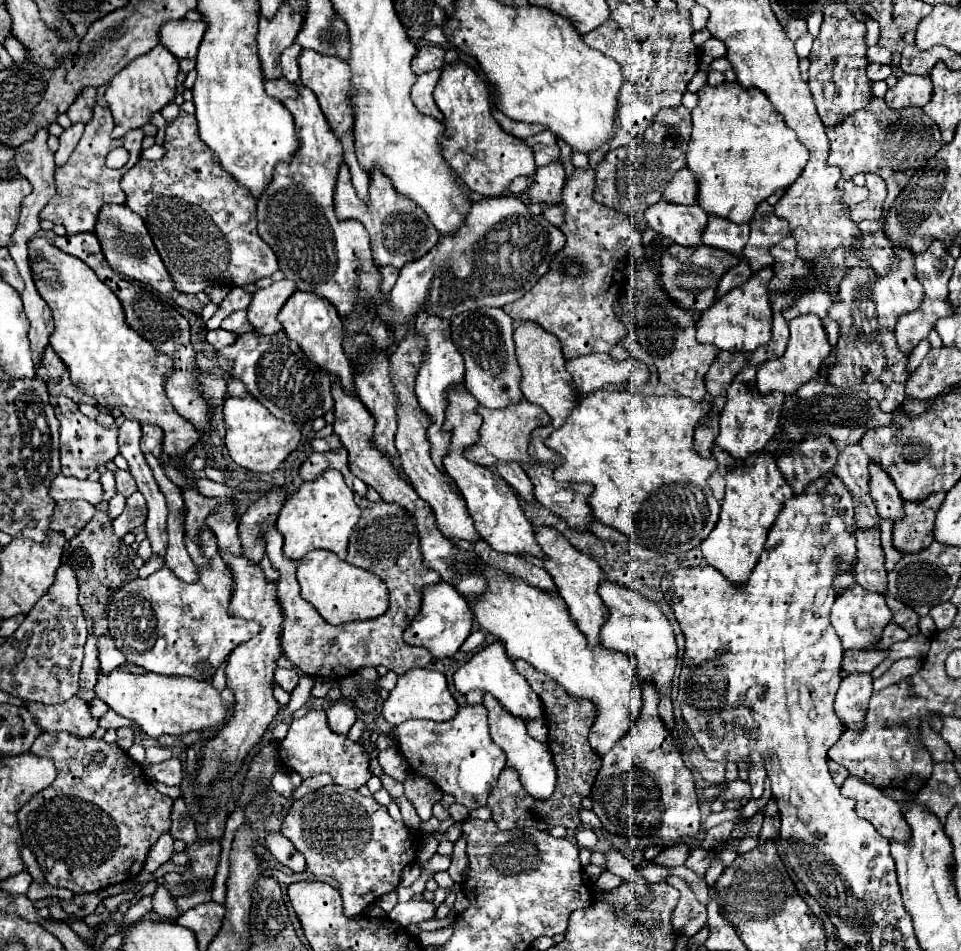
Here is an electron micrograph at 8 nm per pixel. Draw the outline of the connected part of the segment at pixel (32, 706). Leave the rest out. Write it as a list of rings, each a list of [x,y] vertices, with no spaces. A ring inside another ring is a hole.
[[[78,694],[70,700],[54,706],[46,706],[40,702],[26,702],[26,710],[32,712],[36,724],[44,732],[68,732],[76,738],[92,738],[98,728],[98,718],[92,716],[88,702],[84,702]]]

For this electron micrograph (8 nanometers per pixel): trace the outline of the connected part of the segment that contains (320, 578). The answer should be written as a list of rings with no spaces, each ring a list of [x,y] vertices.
[[[312,550],[298,564],[302,564],[298,566],[300,596],[310,602],[326,622],[344,624],[352,620],[370,620],[386,612],[388,590],[376,574],[354,568],[328,550]]]

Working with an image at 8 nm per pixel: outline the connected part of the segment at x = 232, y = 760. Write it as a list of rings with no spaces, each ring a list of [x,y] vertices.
[[[224,554],[224,562],[232,570],[232,580],[234,580],[228,614],[232,614],[234,618],[258,622],[260,632],[254,638],[250,638],[248,642],[238,644],[232,650],[232,654],[228,656],[226,684],[228,684],[228,688],[232,688],[232,692],[236,696],[236,706],[234,706],[232,718],[218,732],[218,736],[208,740],[206,746],[202,748],[202,762],[200,762],[200,770],[196,776],[198,796],[206,796],[210,780],[218,778],[220,774],[224,774],[224,778],[230,778],[240,768],[244,756],[250,752],[250,748],[254,748],[262,740],[268,724],[280,712],[280,704],[272,696],[274,668],[276,668],[276,660],[282,654],[282,650],[280,650],[282,608],[276,602],[276,584],[266,582],[262,568],[258,564],[250,564],[244,556]]]

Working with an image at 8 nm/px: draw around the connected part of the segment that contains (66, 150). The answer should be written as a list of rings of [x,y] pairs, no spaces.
[[[72,124],[68,130],[64,130],[62,132],[62,136],[60,136],[60,148],[58,148],[58,152],[56,152],[56,164],[64,164],[68,158],[70,158],[70,154],[72,154],[72,150],[76,148],[76,144],[78,144],[78,138],[82,136],[82,132],[84,132],[84,126],[86,124]]]

